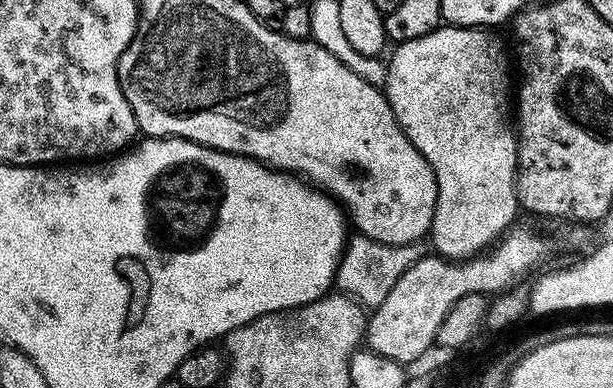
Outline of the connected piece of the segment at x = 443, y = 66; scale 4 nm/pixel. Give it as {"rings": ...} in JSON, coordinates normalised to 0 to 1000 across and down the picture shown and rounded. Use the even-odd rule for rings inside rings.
{"rings":[[[731,59],[721,62],[718,75],[703,80],[697,90],[684,90],[684,101],[670,101],[669,106],[653,108],[646,119],[648,126],[643,131],[636,147],[631,147],[631,175],[628,183],[628,216],[625,222],[625,237],[628,253],[635,260],[635,273],[638,286],[644,296],[644,307],[654,322],[654,332],[664,348],[664,358],[670,358],[670,369],[677,376],[679,384],[690,399],[690,410],[697,410],[697,420],[703,430],[703,441],[710,451],[710,472],[713,474],[713,521],[710,523],[710,554],[706,557],[706,585],[703,593],[703,613],[706,611],[706,631],[715,655],[728,668],[763,668],[768,662],[777,662],[780,652],[793,649],[806,626],[817,619],[825,601],[830,598],[834,582],[838,577],[837,570],[847,552],[847,521],[843,513],[843,348],[838,332],[838,325],[834,320],[834,219],[830,229],[830,168],[834,178],[834,157],[824,149],[824,126],[803,95],[799,77],[791,70],[760,70],[755,64],[734,64]]]}

